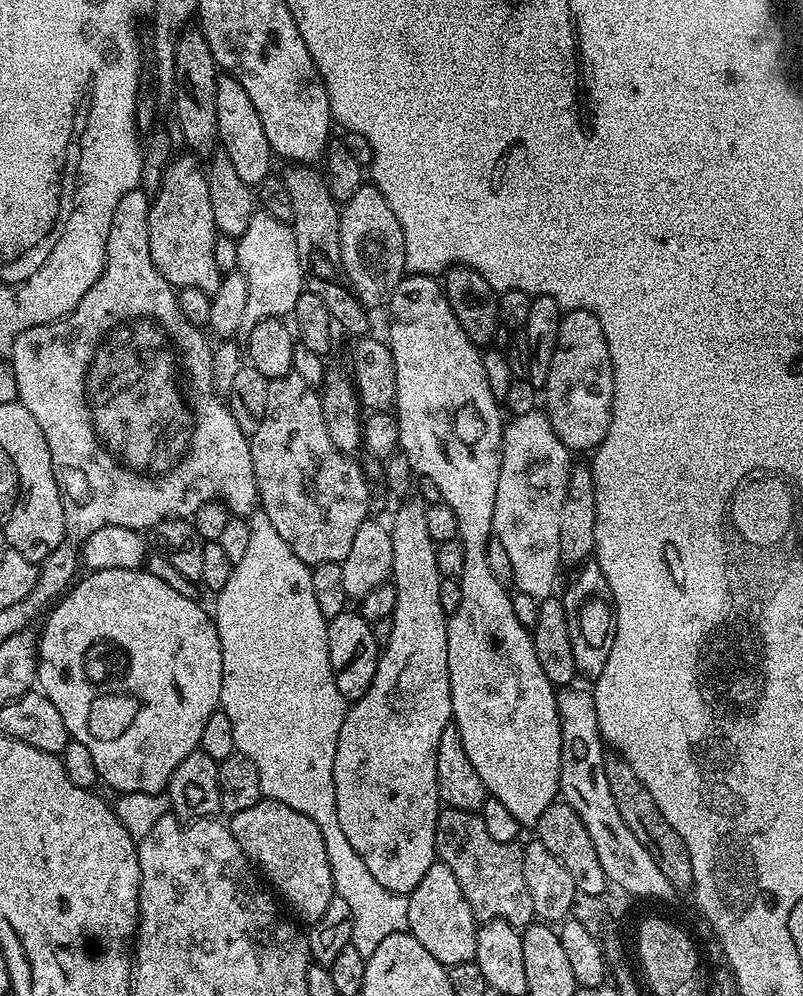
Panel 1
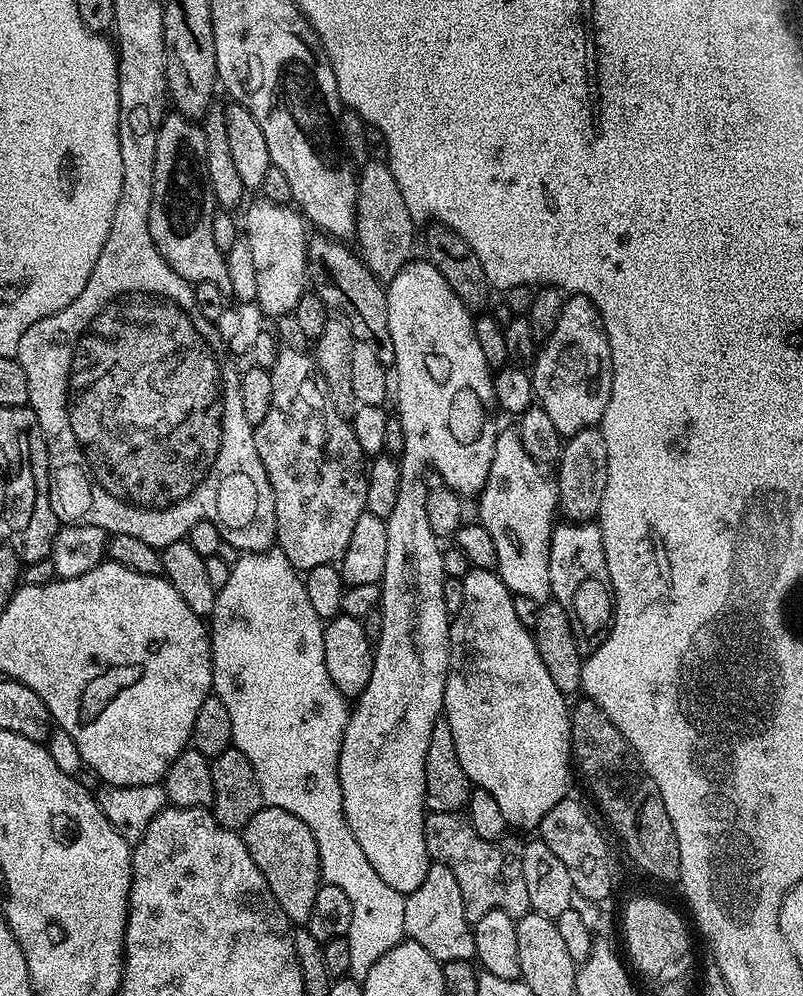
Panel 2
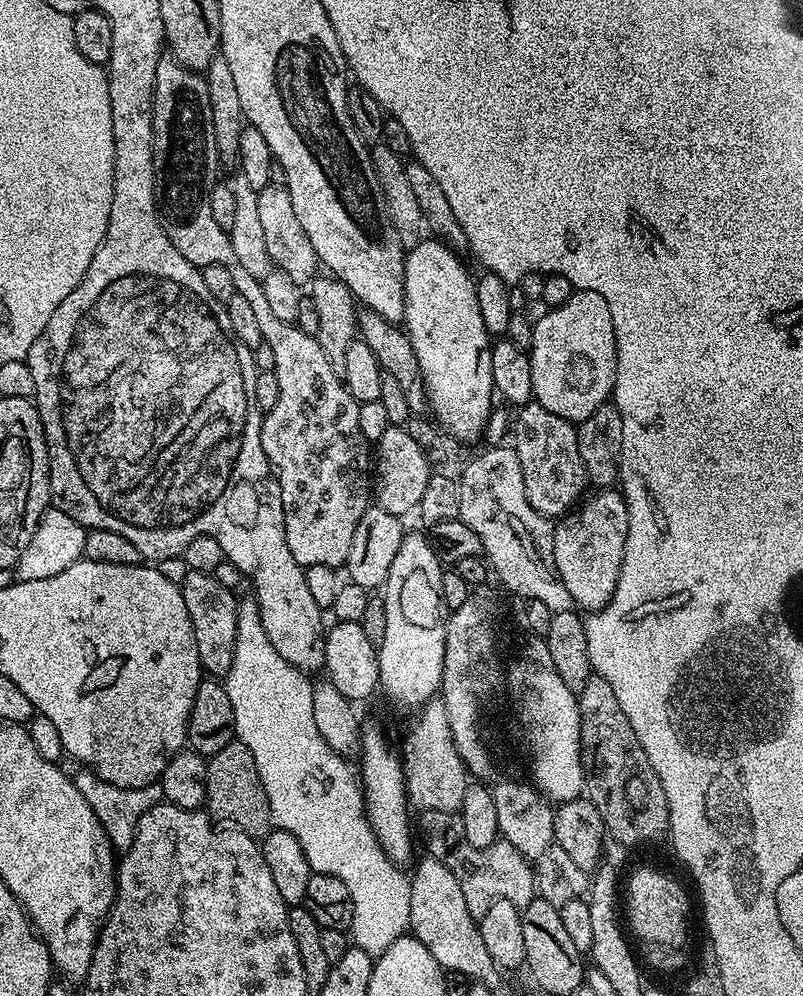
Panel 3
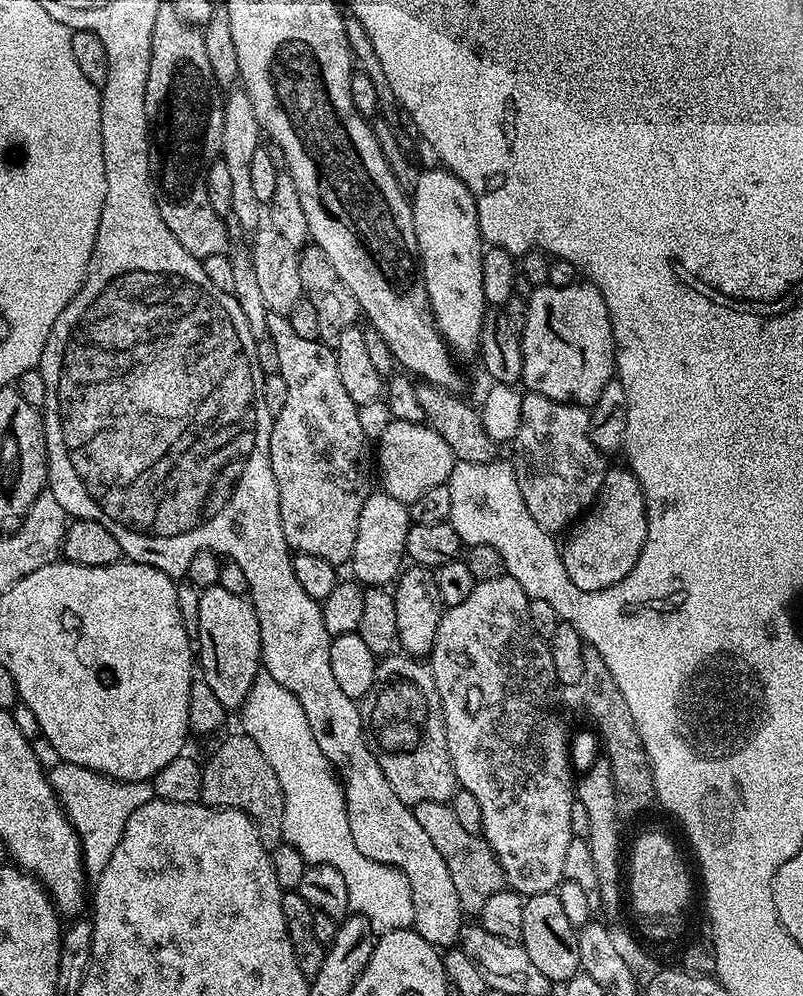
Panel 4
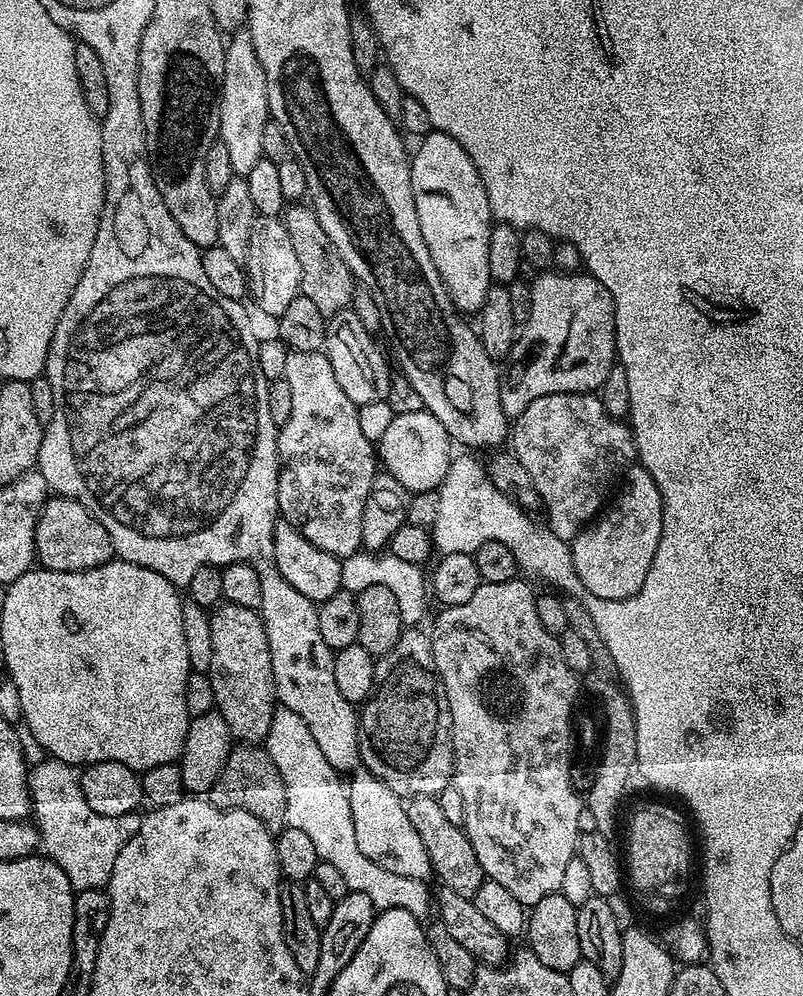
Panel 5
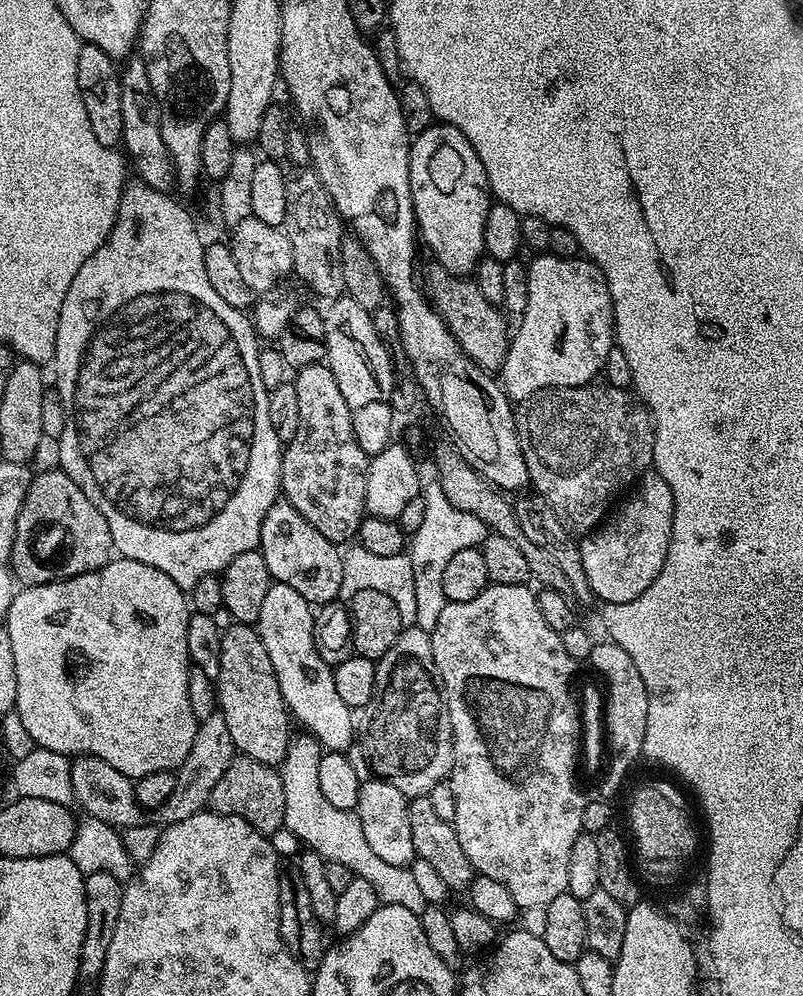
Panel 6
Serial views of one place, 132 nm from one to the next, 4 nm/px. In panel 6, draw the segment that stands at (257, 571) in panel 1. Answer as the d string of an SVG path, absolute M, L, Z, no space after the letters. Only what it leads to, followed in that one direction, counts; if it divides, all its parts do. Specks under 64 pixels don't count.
M311 734L303 735L293 735L289 739L286 758L278 768L286 794L284 827L300 839L305 849L316 852L330 863L345 865L356 878L370 882L377 891L380 904L403 906L409 914L419 914L426 910L429 904L426 898L422 898L411 867L390 866L390 862L378 858L370 842L366 842L366 833L363 832L362 822L355 811L339 809L326 800L318 784L318 766L322 755L320 743Z

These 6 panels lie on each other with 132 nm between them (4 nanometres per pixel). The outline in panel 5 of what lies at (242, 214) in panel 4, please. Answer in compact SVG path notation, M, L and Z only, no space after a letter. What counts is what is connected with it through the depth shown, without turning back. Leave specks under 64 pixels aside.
M244 34L235 35L227 43L224 52L218 140L230 153L230 163L234 165L236 176L248 176L250 169L262 159L262 126L266 126L268 119L266 76L262 74L262 66L254 54L251 40Z

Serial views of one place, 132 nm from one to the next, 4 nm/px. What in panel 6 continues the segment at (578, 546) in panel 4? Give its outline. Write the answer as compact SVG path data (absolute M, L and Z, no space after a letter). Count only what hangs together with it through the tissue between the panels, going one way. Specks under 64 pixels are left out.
M645 472L628 495L611 509L603 523L579 541L592 595L597 601L604 600L605 605L625 604L646 591L666 562L672 537L674 494L662 474Z

